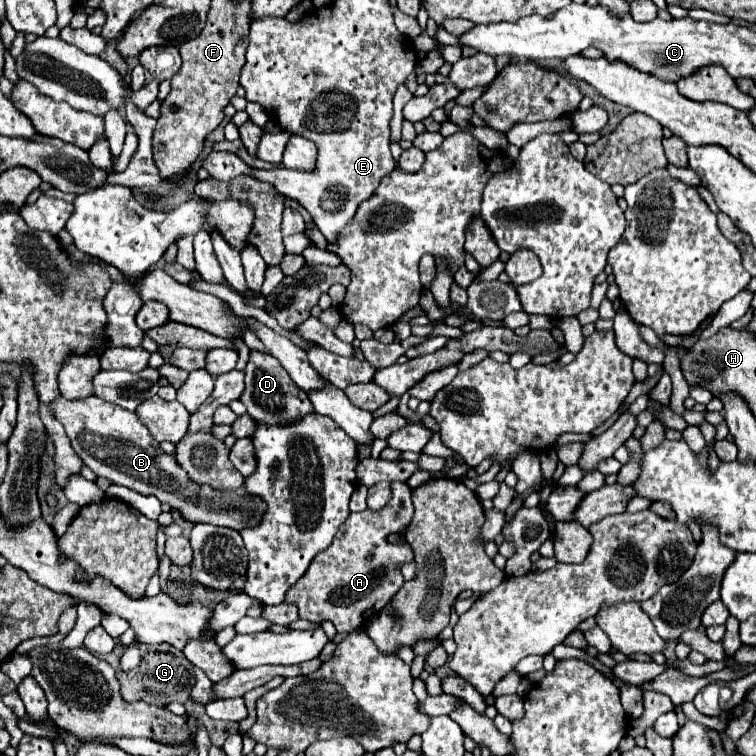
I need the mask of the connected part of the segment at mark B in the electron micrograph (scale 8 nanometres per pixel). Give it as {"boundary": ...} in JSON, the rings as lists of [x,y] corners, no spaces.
{"boundary":[[[57,395],[51,401],[51,411],[55,419],[65,427],[75,453],[87,467],[91,467],[95,475],[129,487],[137,493],[155,495],[161,503],[169,503],[173,509],[179,509],[181,515],[193,519],[193,523],[213,523],[241,531],[241,527],[253,527],[253,523],[257,523],[257,519],[261,519],[265,513],[261,499],[249,495],[245,487],[233,491],[217,491],[191,483],[173,455],[167,455],[159,449],[159,443],[153,441],[149,429],[141,425],[141,421],[137,421],[137,415],[131,411],[105,403],[95,395],[89,395],[85,399],[67,399],[63,395]]]}

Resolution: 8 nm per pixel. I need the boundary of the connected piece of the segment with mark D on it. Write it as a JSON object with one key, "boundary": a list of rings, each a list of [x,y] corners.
{"boundary":[[[255,349],[249,353],[249,363],[245,367],[245,391],[239,399],[243,401],[243,405],[247,407],[247,413],[253,419],[263,419],[265,423],[289,423],[313,411],[313,405],[305,395],[305,391],[301,391],[301,387],[293,383],[293,379],[277,363],[277,359]]]}

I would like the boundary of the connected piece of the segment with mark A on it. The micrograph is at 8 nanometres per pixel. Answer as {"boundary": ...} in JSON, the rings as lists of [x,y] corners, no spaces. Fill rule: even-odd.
{"boundary":[[[391,483],[391,501],[381,511],[351,513],[339,527],[329,549],[321,551],[309,565],[305,575],[289,589],[285,603],[293,603],[299,609],[299,617],[307,621],[333,621],[337,633],[351,633],[357,627],[367,625],[387,601],[403,585],[401,565],[411,563],[413,549],[405,539],[405,531],[413,519],[411,489],[407,483]],[[391,535],[399,535],[399,541],[391,541]]]}

